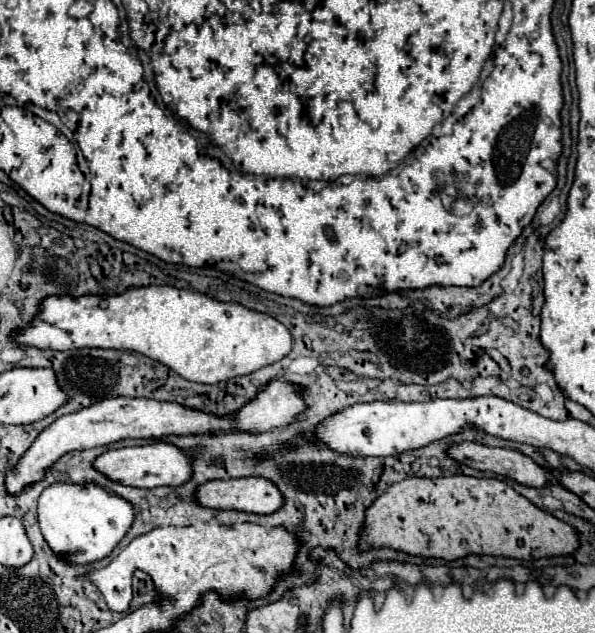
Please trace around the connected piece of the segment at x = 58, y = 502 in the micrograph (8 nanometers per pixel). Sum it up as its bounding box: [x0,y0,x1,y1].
[38,483,136,565]

